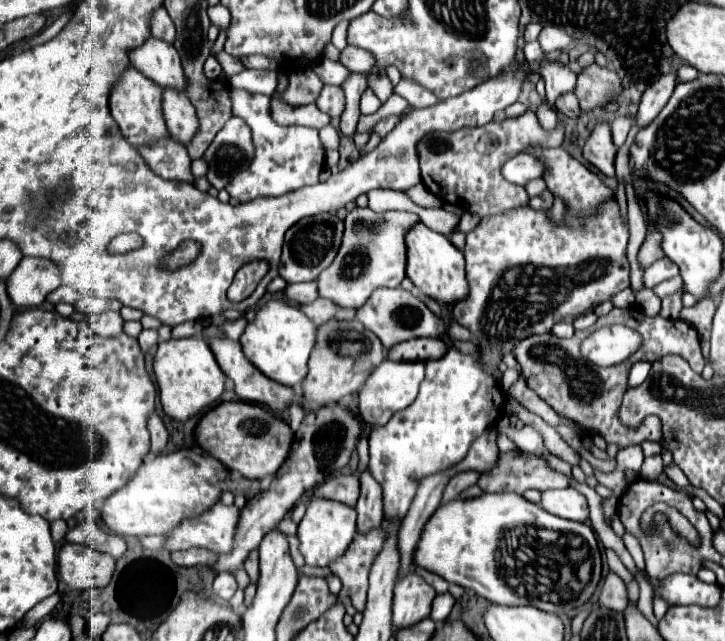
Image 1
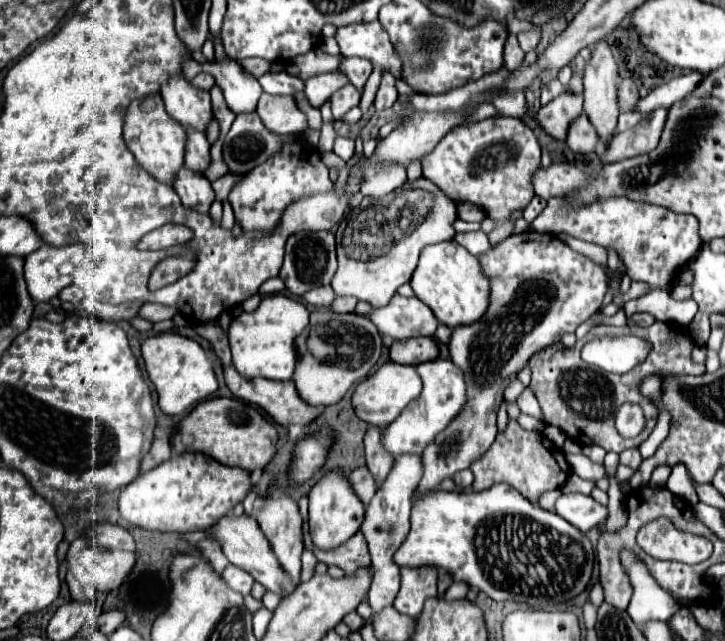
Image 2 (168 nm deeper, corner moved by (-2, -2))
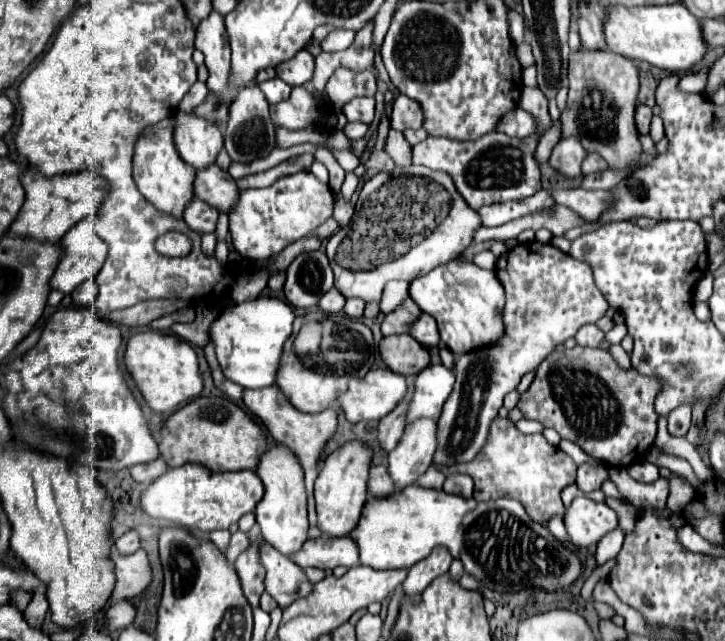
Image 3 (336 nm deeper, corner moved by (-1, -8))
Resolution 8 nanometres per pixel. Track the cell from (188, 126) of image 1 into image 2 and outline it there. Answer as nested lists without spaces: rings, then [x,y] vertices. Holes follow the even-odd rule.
[[[190,130],[186,144],[186,168],[204,174],[208,166],[210,166],[210,144],[202,132]]]

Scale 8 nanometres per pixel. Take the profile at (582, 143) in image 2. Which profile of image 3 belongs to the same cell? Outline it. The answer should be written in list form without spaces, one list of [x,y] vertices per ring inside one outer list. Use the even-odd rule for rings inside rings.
[[[587,152],[583,164],[581,164],[581,170],[583,174],[589,174],[589,172],[597,172],[597,168],[605,168],[605,160],[597,154],[597,152]]]

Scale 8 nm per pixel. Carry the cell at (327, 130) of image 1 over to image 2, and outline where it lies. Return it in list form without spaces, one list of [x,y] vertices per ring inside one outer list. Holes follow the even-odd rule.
[[[336,138],[336,142],[334,142],[334,152],[340,156],[340,158],[344,158],[344,160],[348,160],[348,158],[352,158],[354,156],[354,140],[350,140],[350,138]]]

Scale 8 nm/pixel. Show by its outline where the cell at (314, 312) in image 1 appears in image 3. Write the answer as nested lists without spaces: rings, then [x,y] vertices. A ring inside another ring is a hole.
[[[349,298],[343,312],[349,316],[349,318],[361,318],[363,316],[363,308],[365,308],[365,302],[361,302],[359,298]]]

